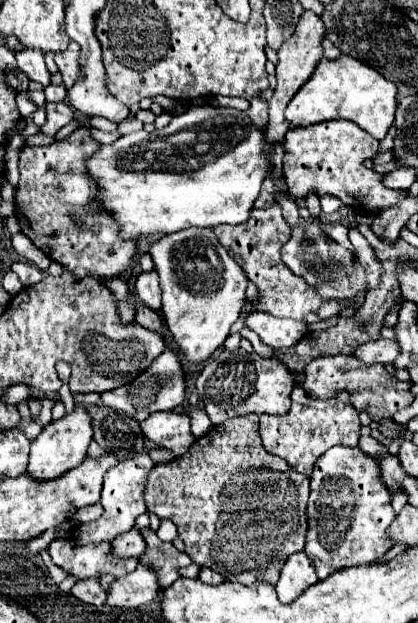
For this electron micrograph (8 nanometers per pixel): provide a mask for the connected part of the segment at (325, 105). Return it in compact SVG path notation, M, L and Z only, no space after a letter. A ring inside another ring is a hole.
M340 56L338 60L322 58L310 76L310 80L294 94L286 114L290 128L306 128L320 122L346 118L356 122L376 140L382 140L394 122L396 112L396 86L384 76L374 72L370 66L354 60L350 56Z

